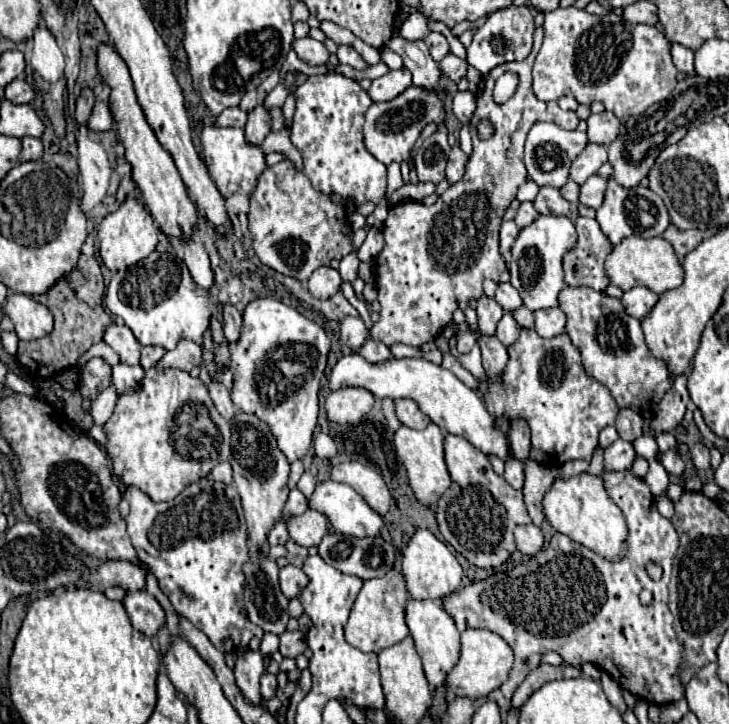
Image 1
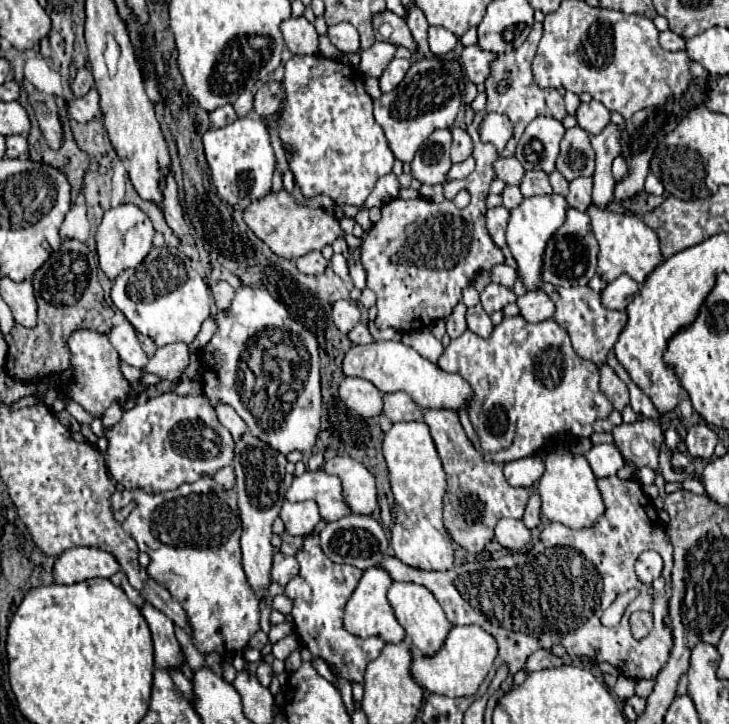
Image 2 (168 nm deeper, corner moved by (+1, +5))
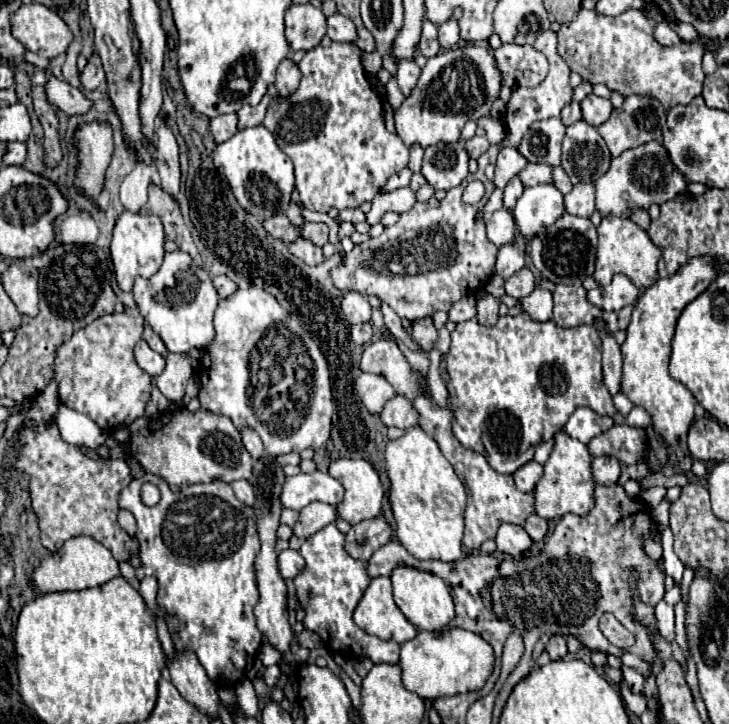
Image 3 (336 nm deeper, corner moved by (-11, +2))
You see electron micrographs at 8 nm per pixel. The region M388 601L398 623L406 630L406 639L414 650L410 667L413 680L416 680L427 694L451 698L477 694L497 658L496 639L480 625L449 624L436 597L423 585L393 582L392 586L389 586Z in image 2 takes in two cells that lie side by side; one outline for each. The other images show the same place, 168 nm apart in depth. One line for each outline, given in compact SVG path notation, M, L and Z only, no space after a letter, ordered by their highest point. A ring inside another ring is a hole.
M393 582L389 586L388 601L392 605L392 610L396 614L396 619L404 630L406 630L407 640L414 651L420 652L423 657L433 657L437 650L444 645L450 629L444 609L441 608L438 600L426 587L417 583Z
M480 625L453 626L444 645L433 657L423 657L420 652L413 652L410 672L413 680L416 680L427 694L451 698L467 697L477 694L496 658L497 641Z

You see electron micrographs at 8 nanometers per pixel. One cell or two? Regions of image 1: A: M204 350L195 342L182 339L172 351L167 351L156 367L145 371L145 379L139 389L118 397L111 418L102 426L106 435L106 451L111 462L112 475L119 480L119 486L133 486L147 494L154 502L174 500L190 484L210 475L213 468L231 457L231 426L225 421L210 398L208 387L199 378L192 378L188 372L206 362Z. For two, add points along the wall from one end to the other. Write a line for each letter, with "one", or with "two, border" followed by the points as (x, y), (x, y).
A: two, border (155, 367), (159, 369), (167, 367), (183, 369), (187, 372)

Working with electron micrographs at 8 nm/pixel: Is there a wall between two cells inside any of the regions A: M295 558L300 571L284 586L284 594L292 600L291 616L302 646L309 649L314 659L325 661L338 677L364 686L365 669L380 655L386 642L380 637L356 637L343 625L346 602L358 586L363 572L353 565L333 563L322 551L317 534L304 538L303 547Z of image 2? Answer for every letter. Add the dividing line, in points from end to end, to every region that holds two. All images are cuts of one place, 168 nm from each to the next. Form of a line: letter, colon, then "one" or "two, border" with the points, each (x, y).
A: one

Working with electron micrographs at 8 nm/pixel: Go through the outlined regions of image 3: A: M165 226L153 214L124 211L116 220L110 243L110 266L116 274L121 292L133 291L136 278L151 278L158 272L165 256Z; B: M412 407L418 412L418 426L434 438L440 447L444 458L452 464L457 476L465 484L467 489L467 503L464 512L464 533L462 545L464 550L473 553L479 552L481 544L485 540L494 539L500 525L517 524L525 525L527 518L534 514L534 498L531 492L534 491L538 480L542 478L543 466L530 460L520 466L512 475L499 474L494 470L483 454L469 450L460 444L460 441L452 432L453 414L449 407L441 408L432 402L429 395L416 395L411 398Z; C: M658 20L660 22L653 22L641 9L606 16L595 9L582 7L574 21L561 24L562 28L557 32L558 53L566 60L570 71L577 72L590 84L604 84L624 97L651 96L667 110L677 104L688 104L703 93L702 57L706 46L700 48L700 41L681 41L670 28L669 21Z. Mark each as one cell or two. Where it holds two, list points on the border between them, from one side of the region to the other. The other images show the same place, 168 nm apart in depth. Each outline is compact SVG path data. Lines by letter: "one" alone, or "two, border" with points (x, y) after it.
A: one
B: two, border (512, 475), (514, 484), (520, 490), (530, 493)
C: two, border (653, 22), (652, 34), (660, 43), (671, 45), (680, 41)

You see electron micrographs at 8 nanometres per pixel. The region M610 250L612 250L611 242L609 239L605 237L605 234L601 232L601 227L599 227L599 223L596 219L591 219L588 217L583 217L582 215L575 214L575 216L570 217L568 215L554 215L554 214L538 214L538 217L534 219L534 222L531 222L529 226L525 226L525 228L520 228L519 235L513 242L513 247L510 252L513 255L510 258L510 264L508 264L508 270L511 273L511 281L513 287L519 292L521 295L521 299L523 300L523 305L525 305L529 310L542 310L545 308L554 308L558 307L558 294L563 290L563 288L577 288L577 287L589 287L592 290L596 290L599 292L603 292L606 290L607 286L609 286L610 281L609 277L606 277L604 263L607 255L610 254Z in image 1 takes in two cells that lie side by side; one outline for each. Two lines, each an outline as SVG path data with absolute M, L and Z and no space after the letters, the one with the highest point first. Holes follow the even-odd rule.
M538 214L529 226L520 228L510 252L513 255L508 264L513 287L521 295L523 305L529 310L558 307L558 294L567 288L562 266L563 255L577 243L577 232L573 217L568 215Z
M575 214L573 221L577 232L577 243L574 243L571 250L566 251L562 259L566 287L589 287L592 290L603 292L610 284L609 277L606 277L604 263L612 250L611 242L601 232L601 227L595 218Z

